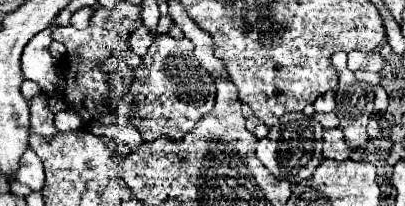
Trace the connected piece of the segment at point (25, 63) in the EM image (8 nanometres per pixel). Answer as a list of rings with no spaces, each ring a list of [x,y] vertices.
[[[51,28],[33,36],[23,50],[21,70],[23,70],[25,78],[37,80],[43,92],[47,92],[49,96],[57,96],[59,90],[63,88],[63,80],[61,80],[61,74],[57,72],[53,56],[49,54],[51,42],[53,42]]]

